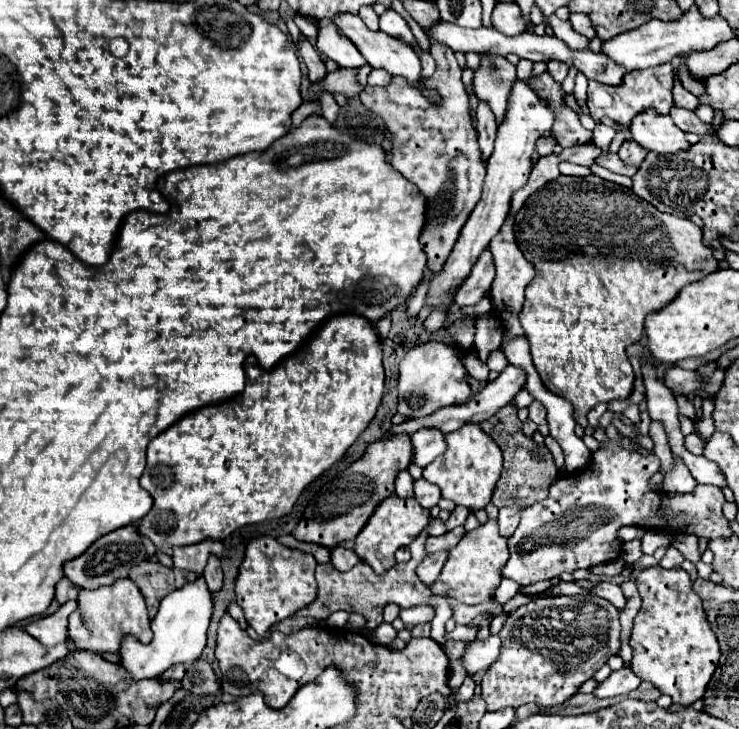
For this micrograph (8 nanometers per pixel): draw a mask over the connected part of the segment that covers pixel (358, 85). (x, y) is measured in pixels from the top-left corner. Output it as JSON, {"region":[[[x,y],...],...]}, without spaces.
{"region":[[[371,65],[357,69],[339,69],[335,73],[329,73],[319,87],[327,89],[329,93],[343,93],[345,97],[353,97],[365,89],[367,75],[371,73],[371,69]]]}

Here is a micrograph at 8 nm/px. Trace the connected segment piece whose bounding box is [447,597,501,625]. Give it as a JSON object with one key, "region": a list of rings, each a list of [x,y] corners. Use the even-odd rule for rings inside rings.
{"region":[[[447,597],[447,601],[451,603],[451,607],[453,607],[453,619],[459,623],[459,625],[469,625],[479,613],[483,613],[483,611],[495,611],[495,609],[501,609],[499,605],[495,605],[493,601],[485,601],[485,603],[481,603],[481,605],[463,605],[463,603],[457,603],[457,601],[453,601],[453,599],[449,599]]]}

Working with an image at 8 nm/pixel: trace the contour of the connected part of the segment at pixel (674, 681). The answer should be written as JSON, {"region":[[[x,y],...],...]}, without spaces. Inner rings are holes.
{"region":[[[649,567],[637,575],[637,589],[643,597],[643,607],[635,617],[635,627],[631,635],[631,649],[633,649],[633,659],[631,659],[631,669],[635,671],[637,677],[643,681],[653,683],[663,695],[669,695],[673,703],[689,707],[697,699],[703,699],[705,689],[709,679],[713,677],[713,671],[719,663],[719,643],[707,623],[701,599],[693,591],[693,583],[689,575],[683,569],[663,569],[663,567]]]}

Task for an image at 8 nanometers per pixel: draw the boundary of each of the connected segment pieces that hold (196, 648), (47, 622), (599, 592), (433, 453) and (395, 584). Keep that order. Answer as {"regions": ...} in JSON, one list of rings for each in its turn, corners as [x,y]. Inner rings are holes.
{"regions":[[[[201,575],[197,577],[197,581],[187,583],[185,587],[169,593],[161,601],[157,617],[151,621],[151,629],[153,629],[151,643],[143,645],[143,643],[137,643],[137,639],[133,637],[123,639],[123,645],[121,645],[123,663],[121,665],[131,673],[135,681],[139,681],[139,679],[159,677],[175,663],[193,663],[195,659],[201,657],[201,651],[207,645],[207,629],[211,623],[211,615],[213,615],[213,599]]],[[[77,601],[61,605],[53,615],[37,619],[25,627],[25,631],[43,645],[57,645],[67,639],[67,619],[77,609]]],[[[601,581],[601,583],[595,585],[593,593],[595,593],[597,597],[603,597],[603,599],[607,599],[609,603],[613,603],[613,607],[617,607],[619,611],[625,607],[625,601],[627,601],[627,599],[625,599],[625,595],[623,595],[623,591],[621,591],[621,587],[619,587],[617,583]]],[[[421,427],[411,435],[411,441],[415,449],[413,463],[417,463],[419,467],[427,467],[429,463],[433,463],[441,453],[445,453],[447,447],[445,435],[437,431],[437,427]]],[[[427,529],[411,543],[411,559],[406,563],[396,563],[383,575],[373,573],[373,569],[367,563],[363,563],[363,561],[359,561],[347,573],[337,571],[331,563],[319,565],[317,573],[315,573],[317,583],[319,583],[319,595],[317,595],[315,603],[305,607],[297,615],[313,617],[313,619],[321,621],[321,619],[327,619],[331,613],[335,613],[339,609],[343,609],[347,613],[359,613],[367,621],[367,625],[361,629],[361,633],[365,637],[369,637],[371,641],[375,641],[373,633],[377,625],[383,623],[383,609],[385,609],[385,605],[397,603],[399,607],[417,607],[417,605],[423,605],[427,599],[433,597],[431,589],[425,587],[425,583],[421,583],[417,579],[417,567],[427,555],[425,553],[425,539],[427,539]]]]}

